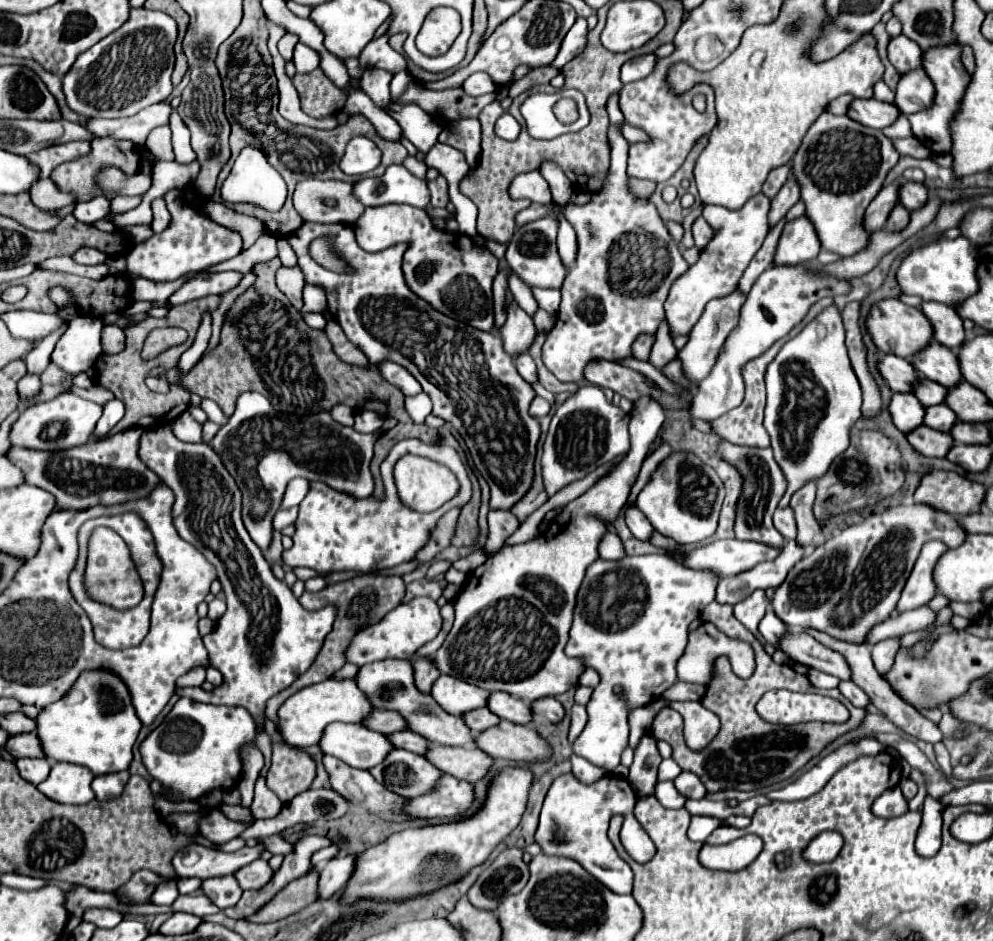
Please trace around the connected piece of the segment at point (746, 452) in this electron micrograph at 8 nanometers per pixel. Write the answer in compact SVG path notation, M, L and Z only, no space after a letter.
M723 440L719 444L719 454L743 474L743 494L737 504L735 536L739 540L753 540L759 544L767 544L771 548L783 548L785 538L773 526L773 512L775 512L779 500L783 498L783 492L787 490L787 480L783 476L783 470L779 468L779 464L775 464L771 448L735 446L735 444Z

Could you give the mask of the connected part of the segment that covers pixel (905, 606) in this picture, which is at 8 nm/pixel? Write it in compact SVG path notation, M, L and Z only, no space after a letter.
M927 542L915 562L915 568L907 580L907 586L897 604L897 612L913 610L927 604L937 594L937 584L933 580L933 570L941 554L947 550L943 542Z

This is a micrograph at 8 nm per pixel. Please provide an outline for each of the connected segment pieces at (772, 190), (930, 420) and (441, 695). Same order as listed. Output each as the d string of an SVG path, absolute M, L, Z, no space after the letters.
M785 164L783 168L775 168L775 170L769 174L767 182L763 184L763 194L773 200L775 194L781 190L781 186L787 182L789 174L791 174L791 166L789 166L789 164Z
M935 404L925 408L925 416L923 416L923 424L941 432L949 432L951 426L957 422L955 412L951 412L945 404Z
M441 674L431 686L431 696L435 698L435 702L453 716L461 716L469 710L483 708L487 704L487 694L487 690L447 674Z

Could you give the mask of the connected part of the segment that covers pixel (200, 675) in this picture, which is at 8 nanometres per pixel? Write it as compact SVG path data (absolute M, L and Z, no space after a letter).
M191 668L191 672L179 676L177 686L201 686L203 682L205 682L205 668Z

